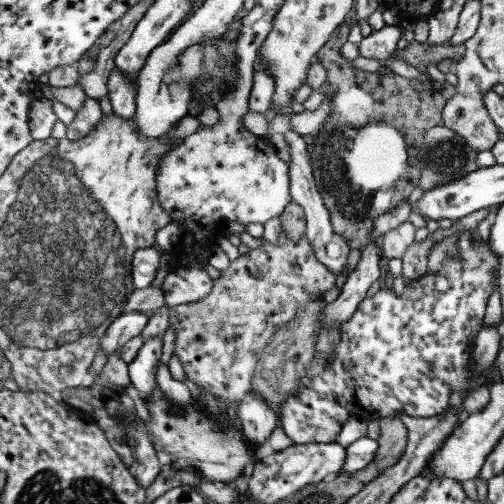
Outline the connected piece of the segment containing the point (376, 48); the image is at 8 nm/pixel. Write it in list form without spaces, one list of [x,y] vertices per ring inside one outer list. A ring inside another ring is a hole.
[[[386,25],[380,30],[373,30],[358,43],[360,56],[372,60],[388,59],[397,50],[396,43],[401,36],[398,25]]]

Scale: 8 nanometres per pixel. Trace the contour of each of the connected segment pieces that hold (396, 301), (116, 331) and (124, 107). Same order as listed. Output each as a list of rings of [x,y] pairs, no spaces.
[[[478,230],[455,232],[458,233],[458,253],[460,253],[460,259],[449,259],[438,275],[428,275],[416,279],[420,281],[420,285],[416,285],[416,288],[404,288],[404,294],[398,296],[393,291],[379,290],[379,292],[372,296],[372,298],[366,296],[365,300],[360,302],[358,310],[354,312],[348,318],[348,322],[343,323],[342,341],[340,344],[334,347],[334,351],[330,354],[329,358],[325,355],[317,353],[316,360],[312,360],[311,366],[307,368],[307,374],[304,381],[300,384],[300,390],[294,397],[291,397],[283,405],[283,413],[281,424],[286,429],[286,432],[290,434],[290,438],[294,440],[295,444],[308,444],[308,443],[331,443],[336,441],[336,438],[342,428],[343,424],[352,415],[360,416],[364,420],[380,420],[384,417],[398,417],[402,413],[413,417],[431,417],[440,413],[444,413],[449,407],[450,394],[453,390],[457,390],[463,394],[464,389],[468,389],[468,392],[475,392],[476,390],[488,390],[490,385],[494,385],[494,381],[502,377],[501,371],[482,370],[478,372],[472,364],[472,344],[470,339],[472,332],[479,331],[483,326],[483,320],[485,316],[485,309],[487,301],[492,294],[492,271],[495,269],[497,272],[497,266],[499,263],[496,259],[496,254],[492,252],[490,248],[490,242],[484,241],[478,234]]]
[[[126,312],[107,331],[101,346],[102,350],[108,353],[108,357],[120,354],[120,350],[129,341],[144,335],[151,320],[152,317],[150,318],[142,312]]]
[[[117,66],[109,80],[109,98],[116,114],[124,116],[124,120],[132,120],[138,112],[138,93],[140,78],[126,78]]]

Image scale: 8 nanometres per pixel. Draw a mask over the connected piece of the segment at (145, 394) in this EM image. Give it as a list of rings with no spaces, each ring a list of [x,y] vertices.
[[[153,339],[140,350],[138,358],[130,364],[132,384],[139,391],[144,403],[148,403],[158,390],[158,370],[163,364],[165,342],[164,339]]]

